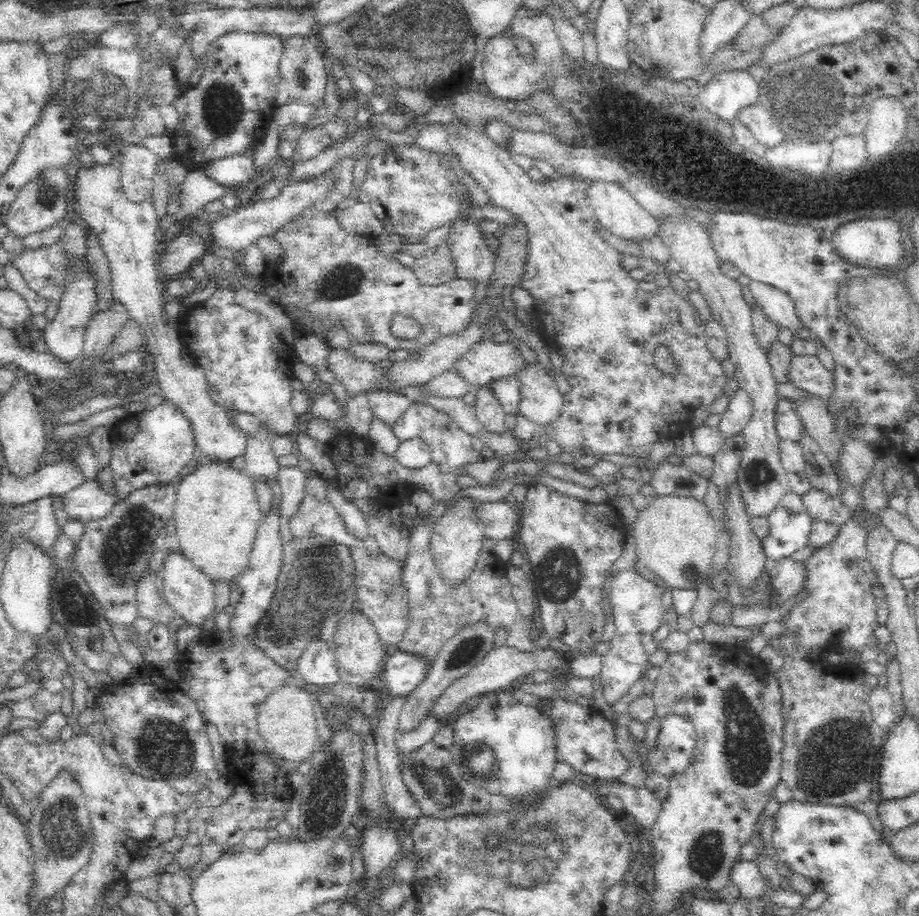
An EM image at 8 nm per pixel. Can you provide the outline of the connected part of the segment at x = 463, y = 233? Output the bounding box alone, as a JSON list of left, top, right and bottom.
[445,210,496,286]

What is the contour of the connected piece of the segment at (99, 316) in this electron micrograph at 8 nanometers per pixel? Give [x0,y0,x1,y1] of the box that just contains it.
[84,294,129,356]

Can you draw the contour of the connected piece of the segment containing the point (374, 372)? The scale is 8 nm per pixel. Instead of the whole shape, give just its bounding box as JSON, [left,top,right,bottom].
[328,350,384,398]

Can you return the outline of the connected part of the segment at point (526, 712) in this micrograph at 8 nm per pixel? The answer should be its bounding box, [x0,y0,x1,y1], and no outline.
[451,690,557,798]

